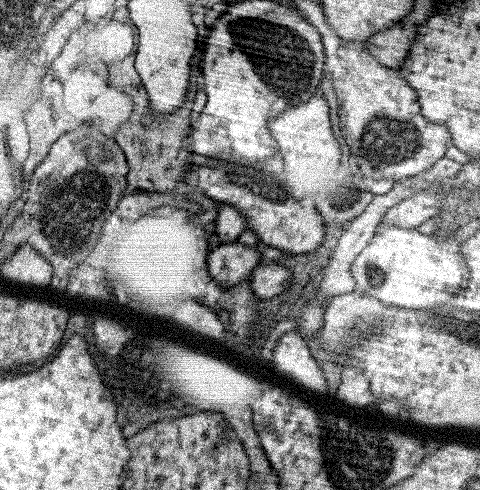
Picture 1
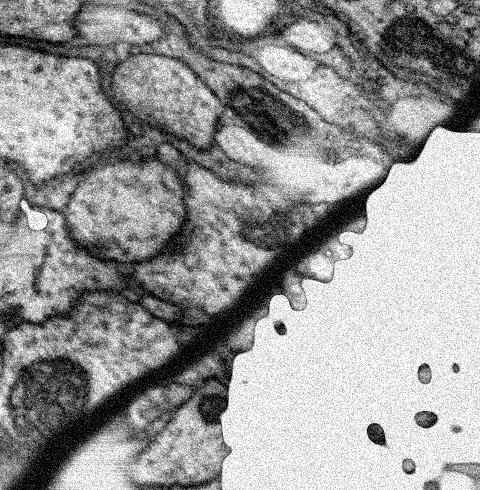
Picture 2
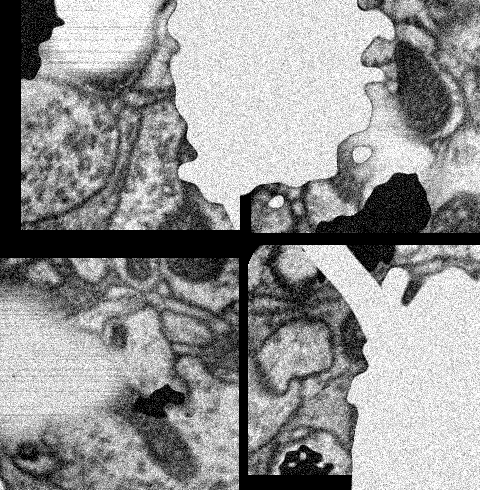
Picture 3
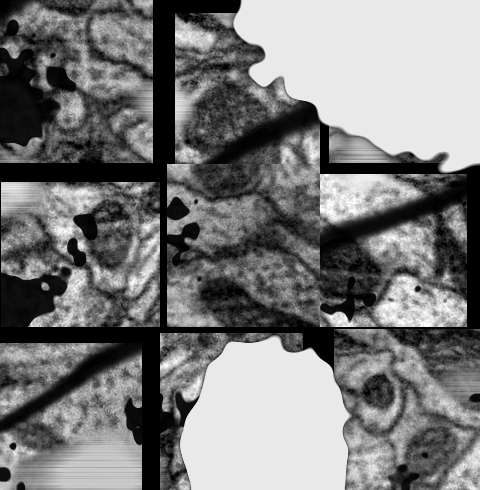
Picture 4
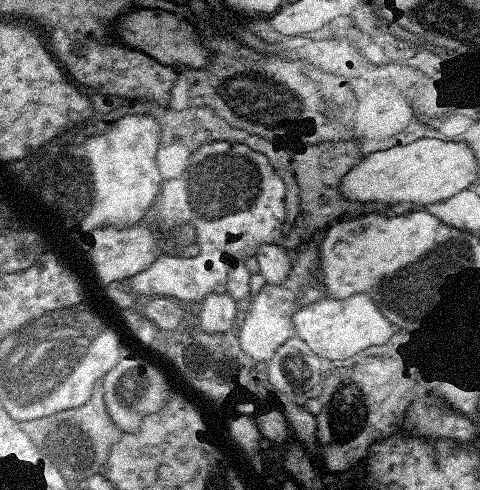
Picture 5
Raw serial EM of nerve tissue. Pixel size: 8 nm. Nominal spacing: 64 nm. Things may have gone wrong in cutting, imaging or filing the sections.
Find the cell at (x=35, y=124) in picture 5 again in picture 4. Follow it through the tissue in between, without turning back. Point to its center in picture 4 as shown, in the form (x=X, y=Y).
(x=117, y=389)

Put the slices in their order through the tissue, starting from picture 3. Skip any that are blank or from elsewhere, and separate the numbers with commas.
3, 1, 4, 5, 2

